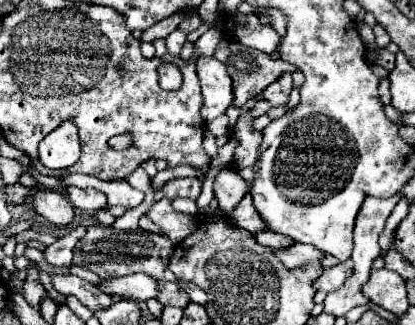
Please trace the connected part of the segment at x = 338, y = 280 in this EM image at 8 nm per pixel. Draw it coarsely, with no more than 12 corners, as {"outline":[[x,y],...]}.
{"outline":[[347,264],[327,268],[317,280],[317,290],[339,290],[353,268]]}

